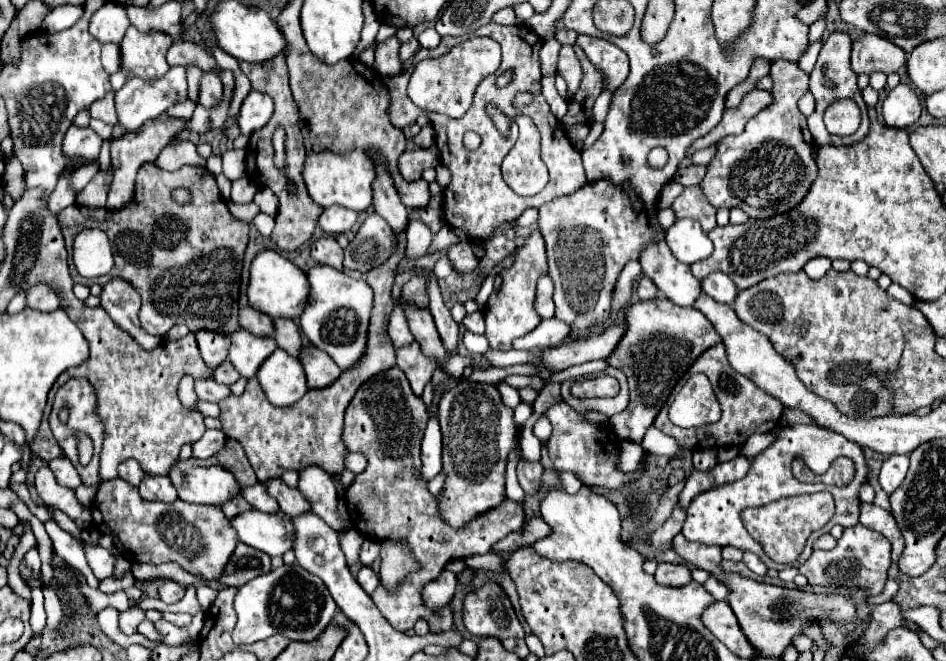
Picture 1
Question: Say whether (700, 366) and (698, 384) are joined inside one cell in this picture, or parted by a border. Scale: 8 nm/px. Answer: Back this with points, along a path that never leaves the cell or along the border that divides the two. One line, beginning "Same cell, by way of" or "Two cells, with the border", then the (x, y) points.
Two cells, with the border (719, 403), (713, 385), (711, 385), (710, 380), (708, 380), (705, 374), (694, 374), (688, 378), (686, 384), (682, 386), (682, 390), (674, 398)

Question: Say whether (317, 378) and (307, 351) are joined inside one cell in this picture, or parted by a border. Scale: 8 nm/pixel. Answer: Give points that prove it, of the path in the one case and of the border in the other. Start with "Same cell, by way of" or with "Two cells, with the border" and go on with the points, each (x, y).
Same cell, by way of (314, 365)

